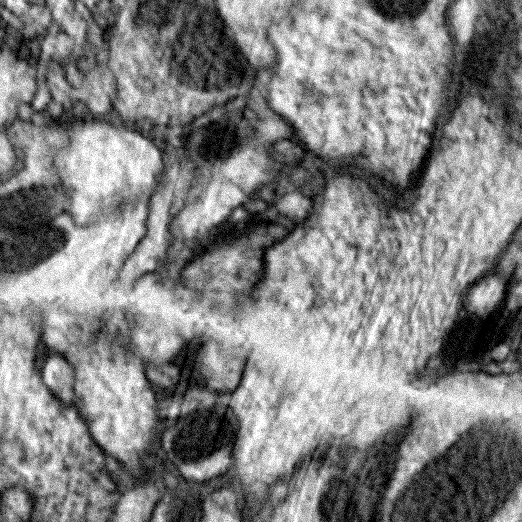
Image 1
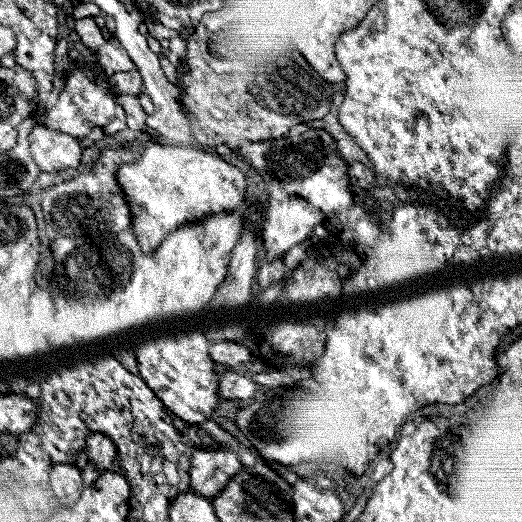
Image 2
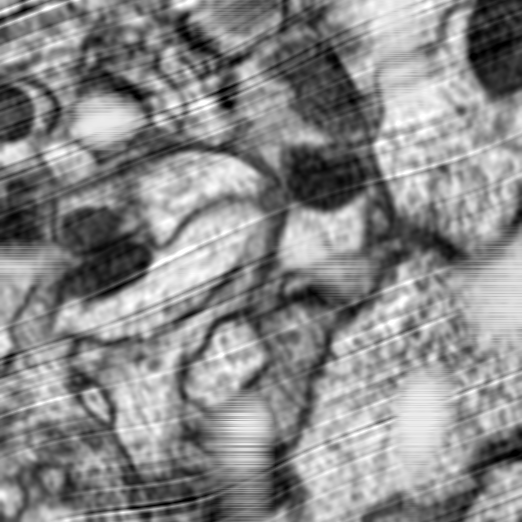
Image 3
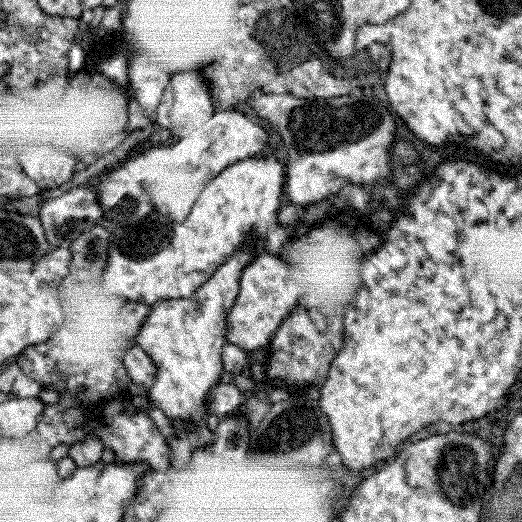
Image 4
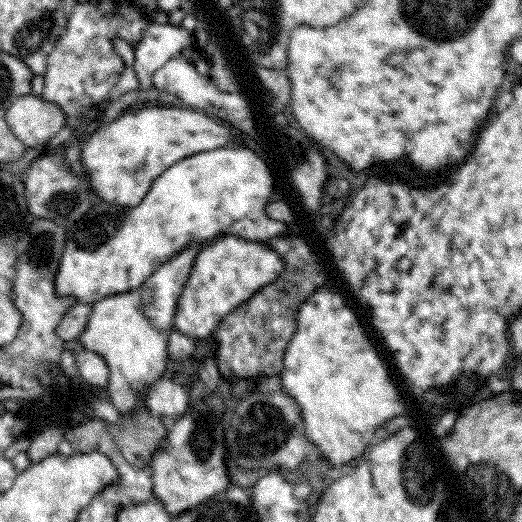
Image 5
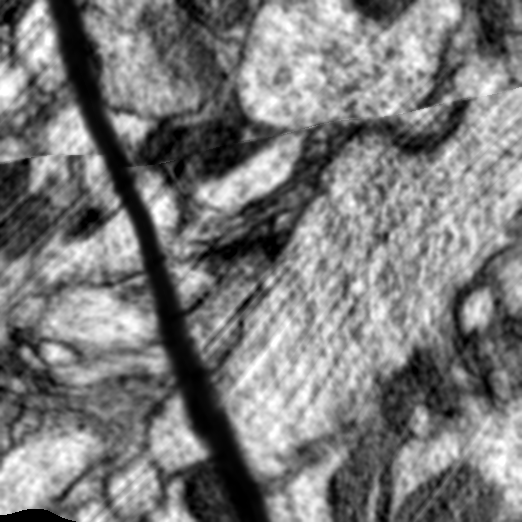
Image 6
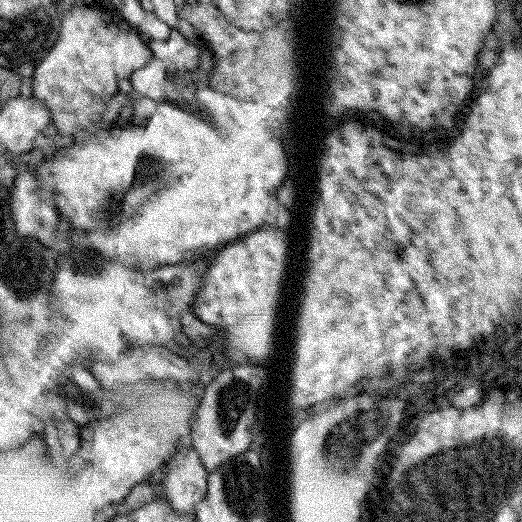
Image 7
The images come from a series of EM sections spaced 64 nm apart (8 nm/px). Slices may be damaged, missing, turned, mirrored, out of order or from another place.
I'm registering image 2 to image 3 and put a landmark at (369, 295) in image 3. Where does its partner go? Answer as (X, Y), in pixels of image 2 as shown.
(373, 242)

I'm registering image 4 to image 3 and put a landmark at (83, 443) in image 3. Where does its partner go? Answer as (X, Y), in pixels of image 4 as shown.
(120, 415)

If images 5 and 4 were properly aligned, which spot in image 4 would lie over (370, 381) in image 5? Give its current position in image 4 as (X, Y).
(416, 384)

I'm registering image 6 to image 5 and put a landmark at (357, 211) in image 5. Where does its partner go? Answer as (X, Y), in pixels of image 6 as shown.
(338, 171)

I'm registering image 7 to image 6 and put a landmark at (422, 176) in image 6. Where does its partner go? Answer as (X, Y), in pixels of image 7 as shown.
(430, 184)

